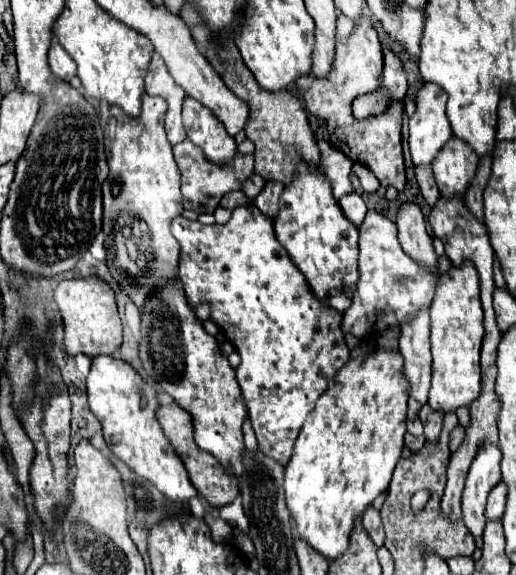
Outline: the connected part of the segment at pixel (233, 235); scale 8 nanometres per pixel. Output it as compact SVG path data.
M252 202L232 210L232 218L226 224L204 226L198 220L184 216L174 218L172 234L182 246L178 278L186 292L186 300L192 308L200 304L210 306L210 320L224 332L226 340L236 348L242 362L236 368L236 378L250 412L250 422L256 432L260 450L286 466L298 432L306 416L314 410L318 396L328 388L334 374L350 360L350 350L344 342L344 334L338 326L340 314L322 310L318 300L310 294L300 270L292 266L290 256L274 236L272 220L264 216Z

